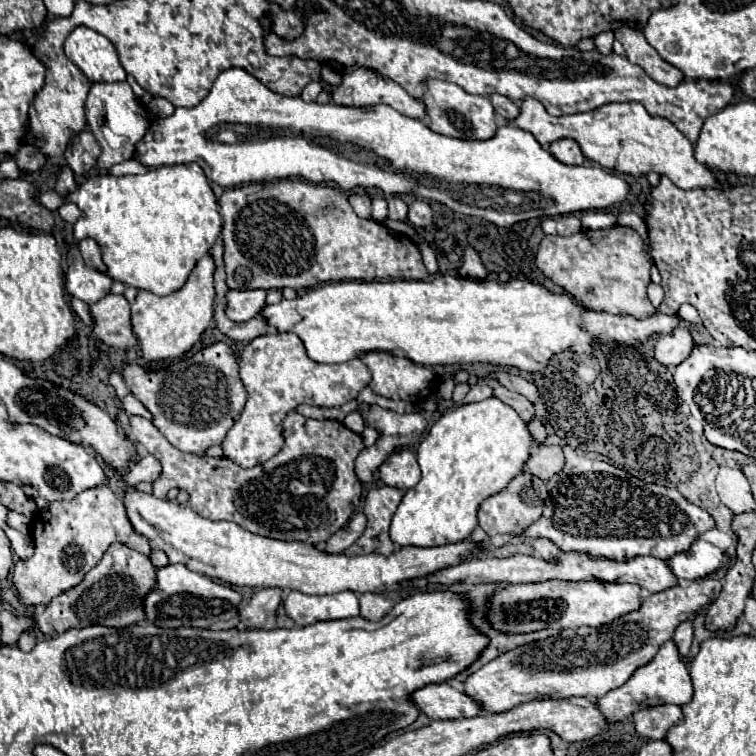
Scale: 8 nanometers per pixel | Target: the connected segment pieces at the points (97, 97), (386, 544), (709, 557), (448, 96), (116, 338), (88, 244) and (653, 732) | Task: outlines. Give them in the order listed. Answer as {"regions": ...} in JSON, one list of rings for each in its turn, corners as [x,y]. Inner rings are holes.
{"regions":[[[[126,81],[122,83],[94,83],[90,93],[88,93],[88,99],[86,99],[86,119],[88,119],[88,127],[90,131],[96,135],[100,147],[102,147],[102,153],[98,157],[98,167],[104,169],[104,167],[110,167],[114,163],[120,163],[120,151],[114,151],[108,147],[108,143],[104,141],[102,133],[100,133],[100,127],[98,127],[98,117],[104,117],[104,123],[118,135],[124,135],[128,137],[130,143],[138,143],[144,133],[148,131],[150,127],[150,117],[146,113],[146,109],[136,101],[130,85]]],[[[380,485],[368,491],[364,503],[364,515],[368,519],[366,531],[358,537],[354,545],[348,547],[348,555],[366,555],[366,553],[380,553],[390,555],[394,551],[394,543],[388,537],[388,525],[392,515],[402,499],[402,491]]],[[[696,539],[690,547],[690,551],[682,551],[670,559],[666,559],[666,565],[670,571],[674,571],[676,577],[682,579],[700,579],[704,575],[710,575],[718,567],[722,567],[728,561],[726,553],[706,541]]],[[[426,79],[426,93],[422,97],[428,115],[428,127],[440,135],[458,139],[490,139],[496,133],[494,107],[484,95],[470,95],[462,87],[442,79]]],[[[106,295],[98,303],[90,305],[90,317],[94,333],[110,347],[126,349],[136,345],[136,337],[130,325],[130,303],[124,295]]],[[[86,237],[86,239],[82,239],[82,241],[78,243],[78,247],[80,247],[80,253],[82,253],[86,265],[90,265],[92,269],[98,269],[98,271],[106,271],[106,265],[102,263],[100,247],[98,247],[98,243],[96,243],[94,239]]],[[[656,705],[638,709],[634,715],[636,731],[646,739],[662,739],[668,729],[682,721],[682,709],[678,705]]]]}

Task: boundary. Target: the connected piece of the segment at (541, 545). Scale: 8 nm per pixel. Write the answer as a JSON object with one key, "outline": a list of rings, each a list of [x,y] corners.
{"outline":[[[534,539],[532,541],[532,547],[536,549],[536,553],[542,557],[542,559],[554,559],[558,555],[558,547],[554,547],[554,543],[550,543],[550,539]]]}

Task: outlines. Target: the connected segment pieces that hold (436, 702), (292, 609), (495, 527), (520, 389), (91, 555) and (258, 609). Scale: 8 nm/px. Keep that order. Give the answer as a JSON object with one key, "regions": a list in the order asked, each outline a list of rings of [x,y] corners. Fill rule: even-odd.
{"regions":[[[[432,683],[410,693],[416,707],[430,719],[462,719],[482,715],[480,705],[448,683]]],[[[290,591],[284,599],[284,609],[298,627],[318,621],[348,619],[358,617],[358,595],[354,591],[340,591],[332,595],[306,595]]],[[[522,471],[520,475],[516,475],[506,489],[502,489],[500,493],[484,499],[480,503],[478,509],[478,523],[480,527],[490,535],[518,535],[522,531],[526,531],[540,515],[542,515],[542,505],[544,505],[544,483],[538,481],[534,475],[530,475],[528,471]]],[[[506,371],[494,373],[494,377],[496,377],[506,389],[524,395],[526,399],[530,399],[530,403],[538,403],[538,387],[536,387],[532,381],[520,377],[520,375],[510,375],[510,373],[506,373]]],[[[98,485],[92,487],[90,491],[82,491],[78,493],[74,499],[70,501],[54,501],[50,503],[48,511],[40,511],[34,521],[32,521],[32,539],[34,539],[34,555],[30,559],[24,559],[16,563],[14,573],[12,573],[12,583],[18,589],[18,595],[22,599],[24,605],[34,605],[34,607],[46,607],[56,595],[76,587],[82,577],[100,563],[102,555],[106,553],[106,549],[112,543],[124,543],[144,555],[150,555],[150,543],[144,535],[138,535],[134,531],[134,527],[130,527],[130,519],[126,519],[126,507],[122,503],[120,497],[116,497],[112,493],[112,489],[108,485]]],[[[260,589],[252,595],[252,599],[246,605],[240,605],[238,617],[240,623],[236,629],[260,629],[264,627],[268,615],[278,609],[282,601],[282,591],[280,589]]]]}

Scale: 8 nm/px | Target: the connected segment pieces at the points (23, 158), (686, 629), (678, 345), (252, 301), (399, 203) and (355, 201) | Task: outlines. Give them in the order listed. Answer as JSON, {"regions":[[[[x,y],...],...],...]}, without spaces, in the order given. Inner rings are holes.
{"regions":[[[[22,145],[20,151],[16,153],[16,163],[22,171],[34,173],[34,171],[42,171],[46,165],[46,155],[42,155],[42,151],[38,151],[32,145]]],[[[692,621],[680,623],[680,625],[676,627],[676,631],[674,631],[674,637],[672,637],[672,639],[676,641],[676,645],[678,645],[678,649],[680,649],[682,659],[686,659],[686,655],[688,655],[688,651],[690,651],[692,635],[694,635],[694,625],[692,625]]],[[[680,323],[670,335],[660,335],[654,347],[654,357],[658,359],[658,363],[672,367],[682,363],[690,351],[694,347],[692,335],[688,331],[688,327],[684,323]]],[[[228,289],[226,293],[226,315],[234,321],[248,321],[264,307],[266,291],[262,289]]],[[[396,195],[396,197],[388,197],[388,217],[394,221],[406,221],[408,215],[408,205]]],[[[352,193],[348,195],[348,201],[354,209],[354,213],[362,219],[372,219],[372,205],[370,205],[370,197],[368,195],[360,195],[360,193]]]]}

